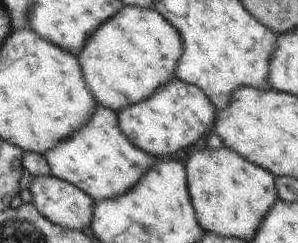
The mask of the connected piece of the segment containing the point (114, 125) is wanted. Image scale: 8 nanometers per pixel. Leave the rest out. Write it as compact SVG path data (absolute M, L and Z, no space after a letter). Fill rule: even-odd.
M96 105L90 122L45 155L51 174L72 183L94 201L122 196L154 165L156 158L135 147L119 129L117 114Z

